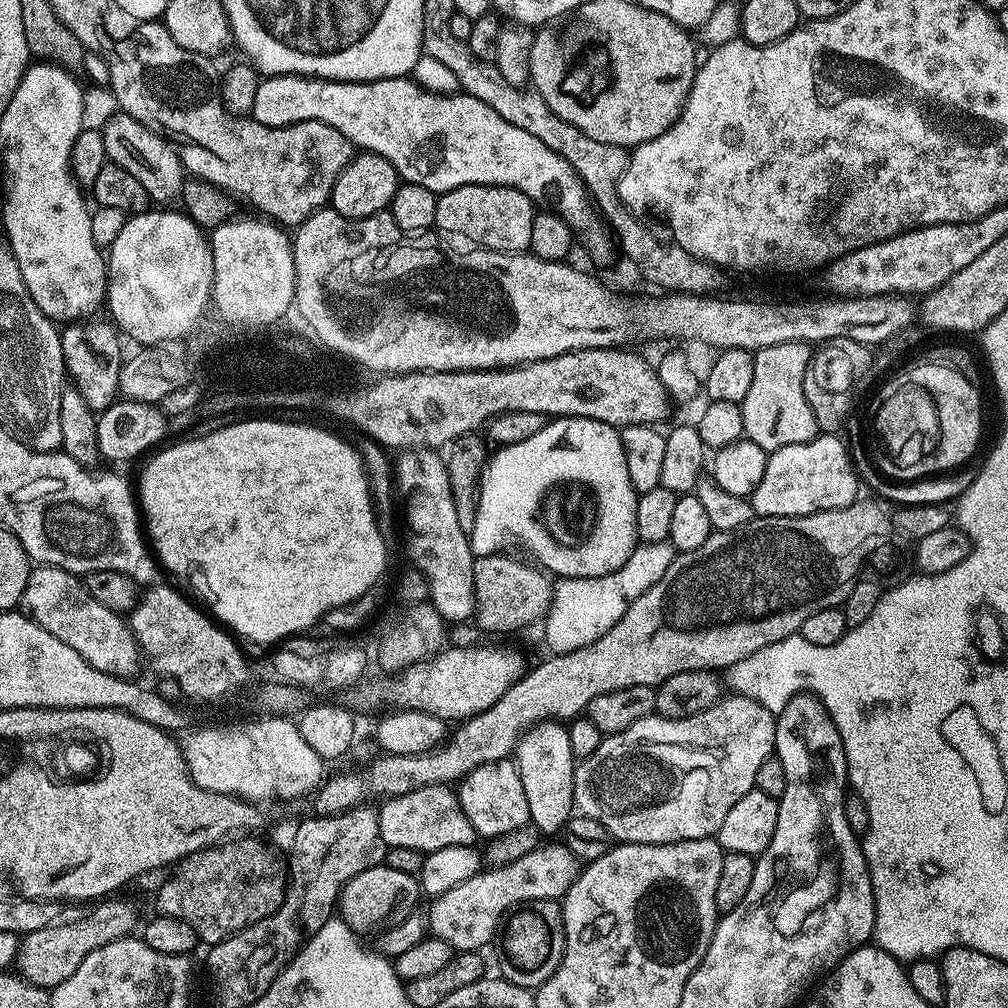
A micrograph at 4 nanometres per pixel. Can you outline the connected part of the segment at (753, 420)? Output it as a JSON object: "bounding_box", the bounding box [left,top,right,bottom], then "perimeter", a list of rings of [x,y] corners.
{"bounding_box":[740,342,818,454],"perimeter":[[[803,342],[766,346],[755,353],[754,382],[750,382],[750,390],[740,404],[744,436],[770,454],[782,446],[805,444],[818,435],[816,419],[804,393],[804,378],[813,353]]]}

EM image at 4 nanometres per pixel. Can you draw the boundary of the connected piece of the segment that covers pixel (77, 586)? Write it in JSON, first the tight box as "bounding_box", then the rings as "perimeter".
{"bounding_box":[19,566,138,678],"perimeter":[[[47,566],[33,567],[28,573],[26,590],[19,607],[23,615],[42,626],[42,630],[54,634],[58,642],[66,642],[70,650],[78,650],[78,654],[82,654],[82,658],[86,658],[94,670],[102,670],[117,678],[129,675],[132,655],[137,655],[138,649],[125,617],[121,613],[106,610],[102,602],[94,602],[77,573]]]}

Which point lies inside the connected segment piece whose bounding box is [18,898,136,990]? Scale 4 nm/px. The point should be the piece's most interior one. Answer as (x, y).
(47, 957)

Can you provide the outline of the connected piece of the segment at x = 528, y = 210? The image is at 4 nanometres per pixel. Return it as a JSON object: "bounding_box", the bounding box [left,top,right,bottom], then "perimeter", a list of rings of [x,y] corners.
{"bounding_box":[435,184,534,254],"perimeter":[[[467,184],[439,193],[436,200],[435,227],[441,233],[453,232],[456,236],[465,236],[469,245],[495,252],[524,254],[529,251],[534,201],[525,192],[497,184]]]}

